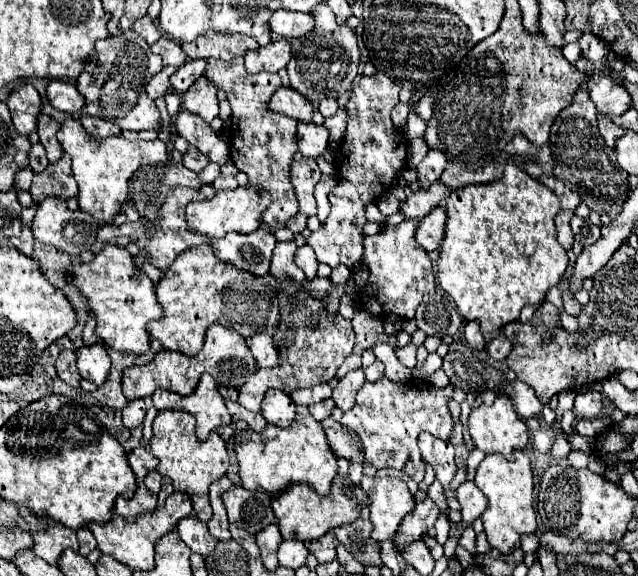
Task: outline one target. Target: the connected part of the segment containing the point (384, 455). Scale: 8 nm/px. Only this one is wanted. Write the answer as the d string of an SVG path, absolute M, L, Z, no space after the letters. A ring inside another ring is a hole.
M384 377L376 383L366 381L356 391L356 405L344 413L340 423L360 437L366 463L372 463L376 469L394 467L408 473L412 479L422 481L424 463L418 451L418 433L428 431L444 441L450 437L454 421L446 407L448 399L452 399L452 385L438 389L420 379L394 383Z

